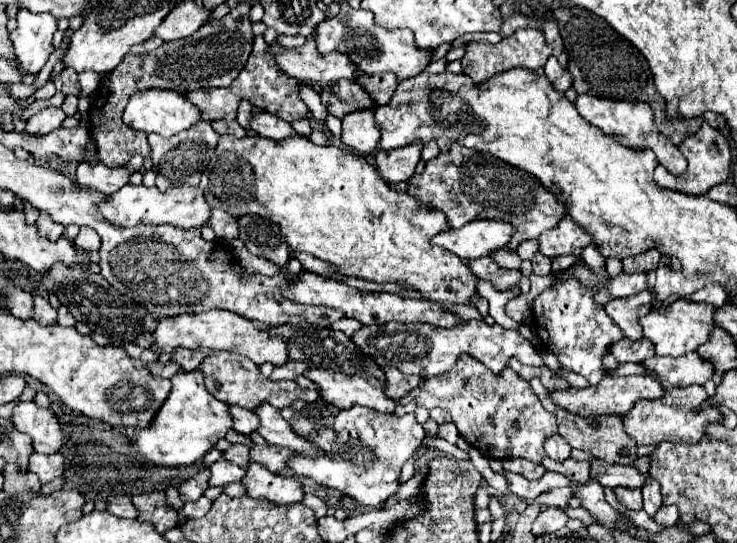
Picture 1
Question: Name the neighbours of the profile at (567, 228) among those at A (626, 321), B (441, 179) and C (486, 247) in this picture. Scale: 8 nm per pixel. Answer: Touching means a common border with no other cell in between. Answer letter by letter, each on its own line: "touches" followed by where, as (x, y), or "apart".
A: apart
B: touches (553, 227)
C: apart

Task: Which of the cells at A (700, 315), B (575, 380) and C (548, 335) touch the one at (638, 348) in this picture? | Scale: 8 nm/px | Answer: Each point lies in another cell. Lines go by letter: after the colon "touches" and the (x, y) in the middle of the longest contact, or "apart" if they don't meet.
A: touches (652, 344)
B: apart
C: touches (615, 343)

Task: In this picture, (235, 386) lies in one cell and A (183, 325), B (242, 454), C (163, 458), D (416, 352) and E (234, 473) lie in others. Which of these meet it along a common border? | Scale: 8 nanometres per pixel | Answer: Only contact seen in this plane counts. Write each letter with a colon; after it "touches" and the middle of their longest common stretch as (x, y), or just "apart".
A: touches (236, 353)
B: apart
C: touches (211, 392)
D: apart
E: apart

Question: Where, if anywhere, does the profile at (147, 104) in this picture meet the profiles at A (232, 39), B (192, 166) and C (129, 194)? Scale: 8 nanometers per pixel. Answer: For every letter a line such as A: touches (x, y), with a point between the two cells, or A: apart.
A: touches (144, 90)
B: touches (174, 134)
C: apart

